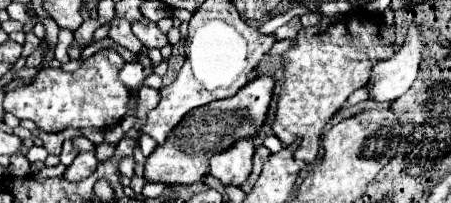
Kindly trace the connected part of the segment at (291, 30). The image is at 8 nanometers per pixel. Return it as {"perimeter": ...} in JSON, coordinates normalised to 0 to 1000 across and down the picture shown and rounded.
{"perimeter":[[[652,84],[647,103],[639,103],[634,123],[625,123],[608,172],[612,172],[612,192],[616,202],[625,202],[625,192],[652,192],[656,172],[661,172],[661,153],[670,143],[670,113],[665,113],[665,84]]]}

